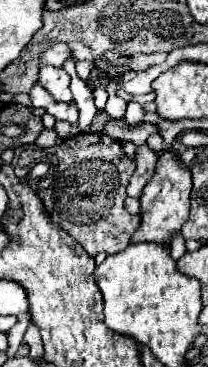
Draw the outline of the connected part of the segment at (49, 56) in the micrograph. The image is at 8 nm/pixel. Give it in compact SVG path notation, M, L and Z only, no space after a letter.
M53 44L49 50L43 52L41 64L51 64L51 66L63 66L69 58L73 58L73 52L67 44Z

